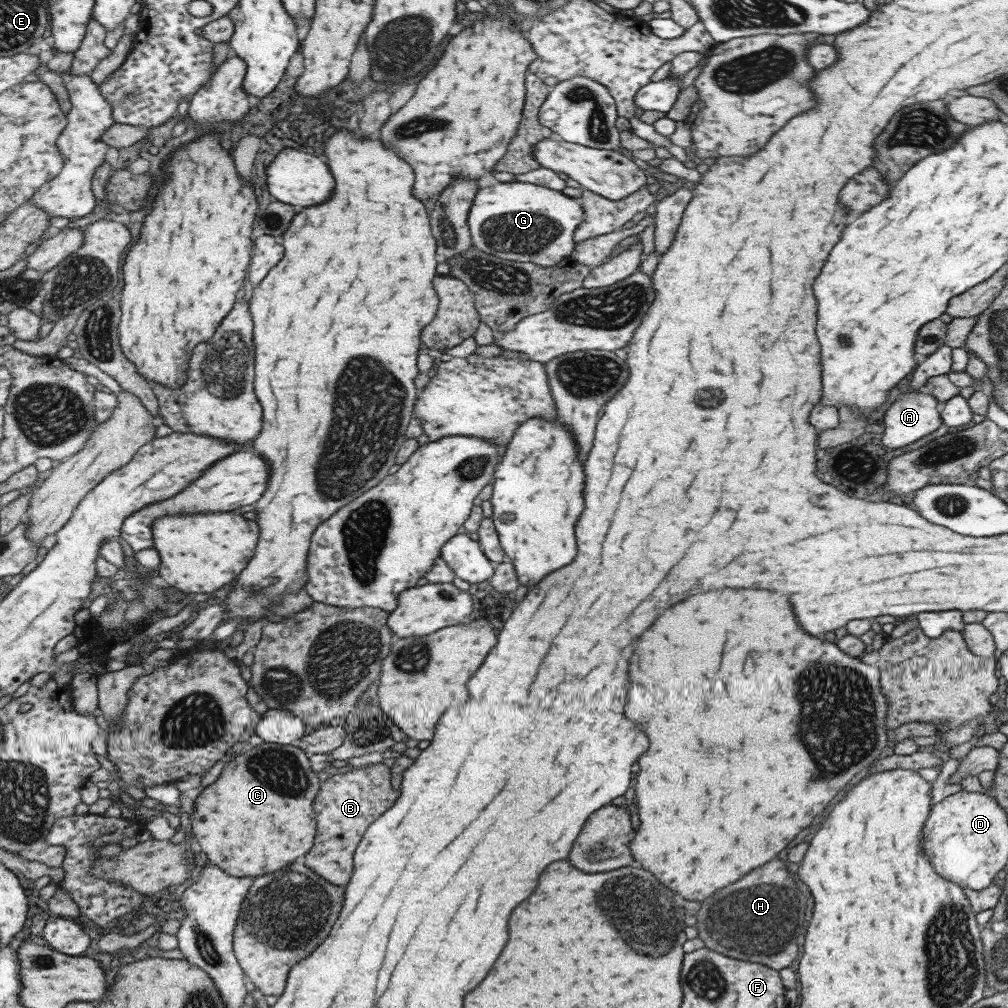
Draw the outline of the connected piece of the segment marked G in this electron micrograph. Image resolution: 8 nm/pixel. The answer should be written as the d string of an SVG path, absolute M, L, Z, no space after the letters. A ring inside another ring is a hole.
M501 182L478 188L467 214L473 247L503 260L551 267L568 261L573 252L575 228L583 220L581 203L558 190L528 182Z

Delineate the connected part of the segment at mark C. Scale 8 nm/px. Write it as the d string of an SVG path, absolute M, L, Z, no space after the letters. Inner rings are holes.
M262 742L257 746L247 746L223 766L214 782L197 794L190 818L193 837L206 858L228 876L253 880L278 872L295 862L297 856L304 856L313 846L316 820L312 804L319 785L308 757L293 744Z

